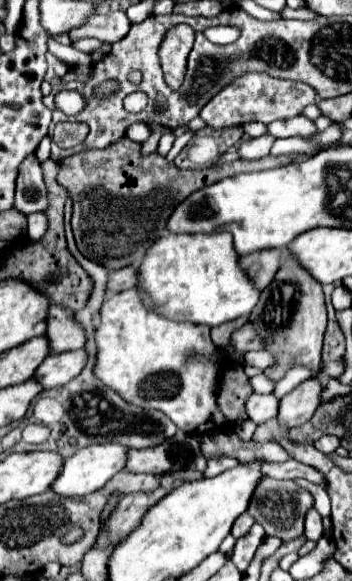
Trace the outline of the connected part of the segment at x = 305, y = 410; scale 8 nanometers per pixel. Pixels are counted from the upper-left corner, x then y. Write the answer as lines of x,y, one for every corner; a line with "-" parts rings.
307,379
301,385
297,385
291,393
287,393
281,399
279,421
285,427
299,427
307,423
321,403
323,389
325,387
321,379

